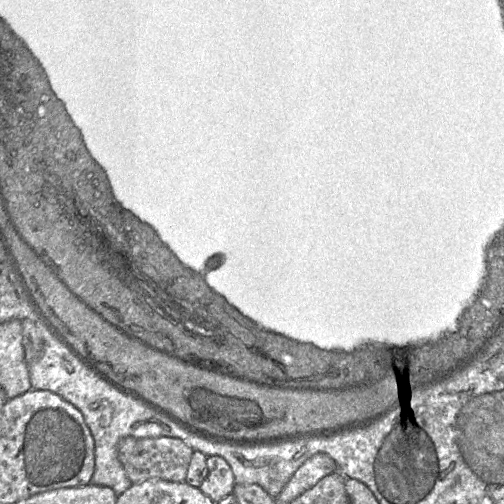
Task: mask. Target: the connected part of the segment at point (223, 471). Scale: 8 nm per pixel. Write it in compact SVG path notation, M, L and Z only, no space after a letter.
M219 456L208 457L206 466L207 475L199 490L217 503L232 493L235 484L234 476L228 463Z

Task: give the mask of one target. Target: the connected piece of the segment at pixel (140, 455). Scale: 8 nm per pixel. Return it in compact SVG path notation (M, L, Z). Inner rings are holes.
M175 438L137 439L124 470L132 484L146 480L185 482L194 451Z

